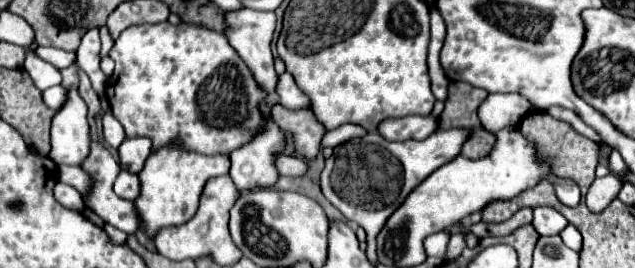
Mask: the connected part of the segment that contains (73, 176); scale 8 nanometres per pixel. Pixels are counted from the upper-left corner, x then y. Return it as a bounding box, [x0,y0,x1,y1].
[59,165,91,197]

